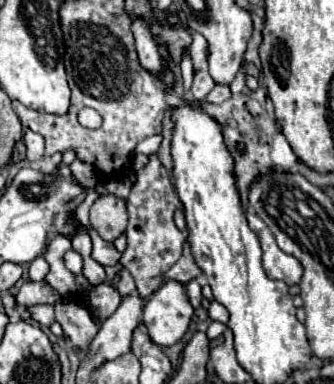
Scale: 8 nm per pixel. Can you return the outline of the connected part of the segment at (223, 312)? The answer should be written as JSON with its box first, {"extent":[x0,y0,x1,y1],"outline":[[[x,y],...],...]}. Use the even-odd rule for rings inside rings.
{"extent":[208,302,230,324],"outline":[[[212,302],[210,308],[208,308],[208,314],[210,314],[212,320],[218,320],[218,322],[222,322],[222,324],[228,324],[228,320],[230,320],[228,310],[226,310],[220,302]]]}

